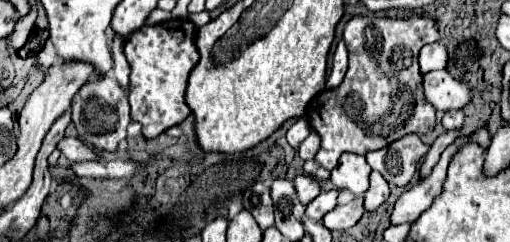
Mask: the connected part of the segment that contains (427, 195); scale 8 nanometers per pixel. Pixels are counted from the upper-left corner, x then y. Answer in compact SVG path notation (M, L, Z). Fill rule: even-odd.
M487 127L477 129L471 137L457 137L457 141L453 145L449 145L443 153L439 163L433 167L433 171L421 179L415 187L411 187L409 191L405 191L393 205L393 211L389 215L389 223L391 225L401 225L401 223L413 223L431 203L433 199L441 193L441 185L447 177L447 165L451 161L451 157L459 151L459 147L463 143L467 143L469 139L477 139L477 143L481 143L483 147L487 147L491 143L491 135L487 131Z

